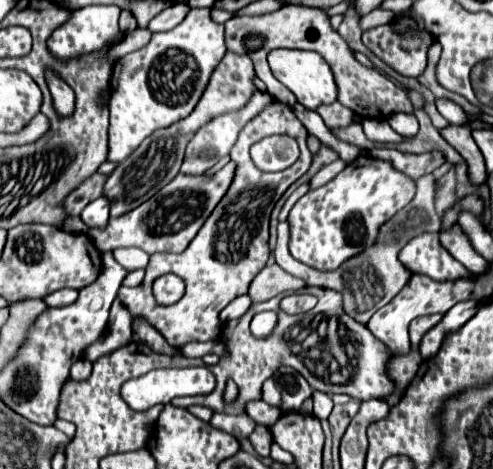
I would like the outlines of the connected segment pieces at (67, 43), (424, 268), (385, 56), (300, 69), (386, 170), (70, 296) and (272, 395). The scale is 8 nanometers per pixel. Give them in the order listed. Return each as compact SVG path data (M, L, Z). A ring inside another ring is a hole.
M86 6L74 10L70 20L52 32L48 48L62 60L94 52L118 34L118 16L118 6Z
M420 234L400 250L400 262L416 274L426 274L434 280L468 280L468 272L456 262L438 240L438 234Z
M386 24L384 28L364 32L362 42L402 76L418 78L426 68L428 40L424 42L424 36L412 36L412 32L408 32L408 36L396 36L392 32L392 24Z
M272 50L268 52L268 66L278 82L282 82L290 92L296 92L298 104L304 108L318 108L322 104L332 104L338 96L338 86L334 82L334 74L326 60L322 60L316 52L304 52L304 50Z
M360 154L328 184L310 190L290 210L290 254L316 270L336 270L348 258L372 246L378 228L414 198L414 182L390 162Z
M64 288L64 290L58 290L58 292L52 292L52 294L44 296L42 300L44 300L48 306L66 306L66 304L72 304L76 298L78 298L78 292L76 292L76 290Z
M266 380L262 386L262 400L274 408L282 408L282 394L278 392L278 388L274 386L274 380Z

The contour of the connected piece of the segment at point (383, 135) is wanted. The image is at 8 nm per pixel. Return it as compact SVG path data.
M363 118L361 124L367 138L374 140L374 142L404 142L406 140L406 138L398 136L386 120Z

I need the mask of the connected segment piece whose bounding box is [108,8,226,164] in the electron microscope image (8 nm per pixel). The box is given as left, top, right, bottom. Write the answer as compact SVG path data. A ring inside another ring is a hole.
M192 8L176 28L152 34L144 48L126 54L118 66L118 76L114 62L110 82L108 162L122 162L154 130L168 128L186 118L200 100L212 68L216 68L224 52L224 26L212 22L208 8Z

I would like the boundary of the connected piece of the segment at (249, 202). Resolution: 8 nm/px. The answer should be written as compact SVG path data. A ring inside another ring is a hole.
M278 100L268 104L256 118L252 118L242 128L236 144L230 150L230 156L236 162L234 180L228 192L224 194L224 198L218 202L214 212L208 216L208 220L196 234L196 238L190 242L190 246L182 254L168 254L168 252L152 254L146 266L144 282L136 288L122 286L120 290L122 294L118 294L120 296L118 300L128 308L132 320L136 318L146 320L152 328L156 328L166 338L170 346L182 346L188 342L208 342L218 338L220 334L218 314L236 296L246 294L250 282L266 266L270 254L268 222L276 200L280 200L282 194L288 190L288 186L294 184L302 174L306 174L312 164L312 154L306 146L306 138L308 132L304 124L296 118L294 110ZM272 134L292 136L300 146L300 158L282 172L262 172L252 164L252 160L248 160L250 146ZM164 274L176 274L186 284L186 294L172 306L160 306L152 294L154 280Z

